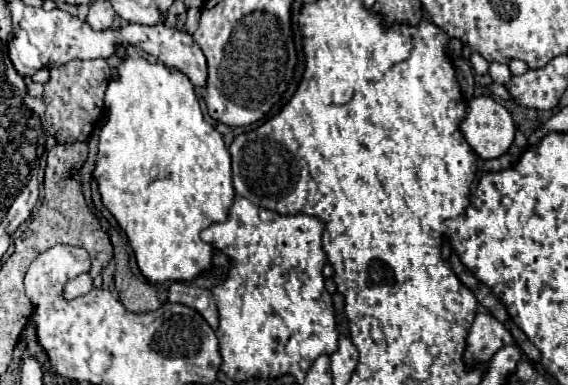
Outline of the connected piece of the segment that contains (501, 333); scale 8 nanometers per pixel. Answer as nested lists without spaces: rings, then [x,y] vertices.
[[[477,313],[467,337],[465,361],[487,363],[505,345],[511,345],[513,337],[491,313]]]

